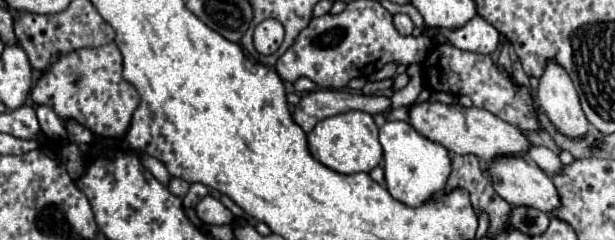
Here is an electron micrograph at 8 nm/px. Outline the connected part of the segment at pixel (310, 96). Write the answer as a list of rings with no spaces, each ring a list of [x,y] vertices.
[[[316,89],[306,93],[300,103],[296,105],[292,119],[296,125],[300,125],[306,133],[322,119],[346,113],[352,109],[366,111],[370,115],[376,113],[388,113],[390,111],[390,99],[388,97],[370,97],[370,95],[352,95],[348,91],[332,91],[332,89]]]

